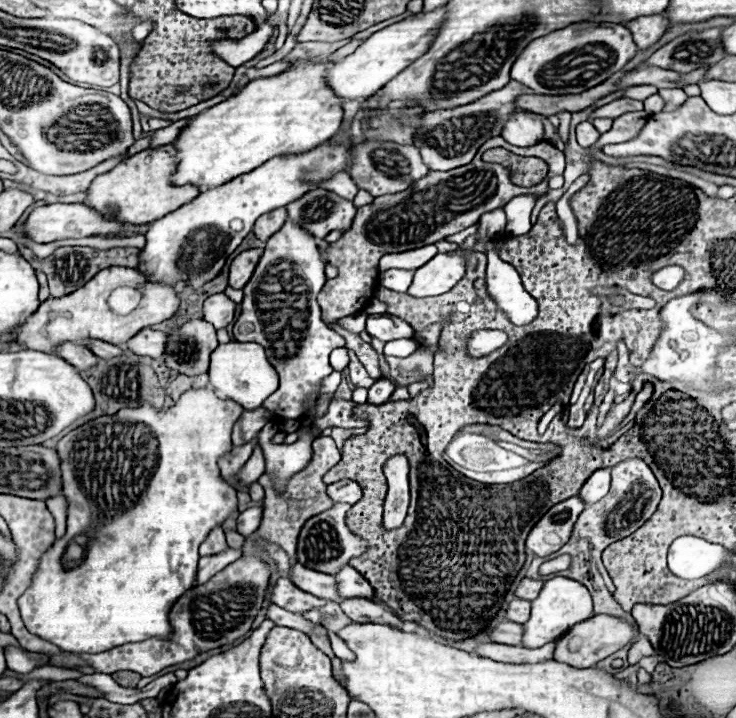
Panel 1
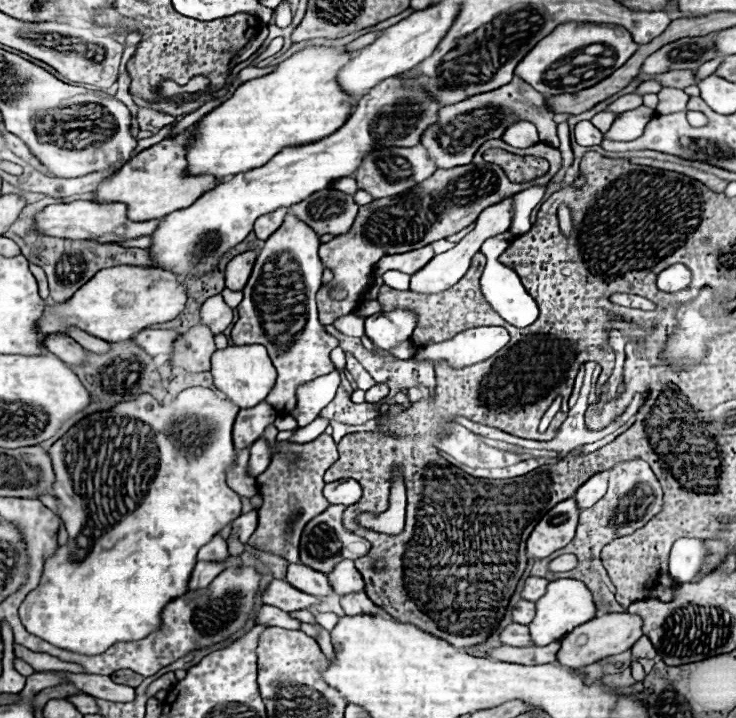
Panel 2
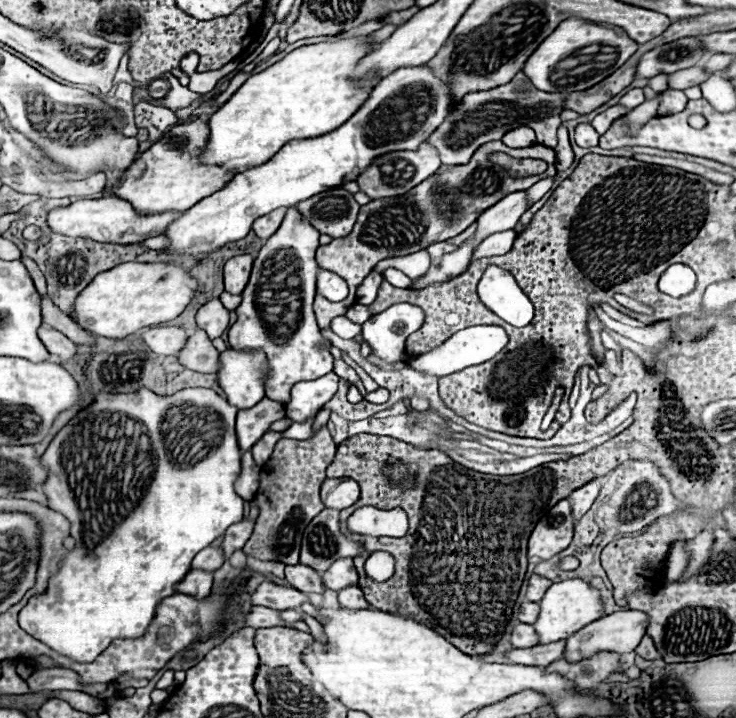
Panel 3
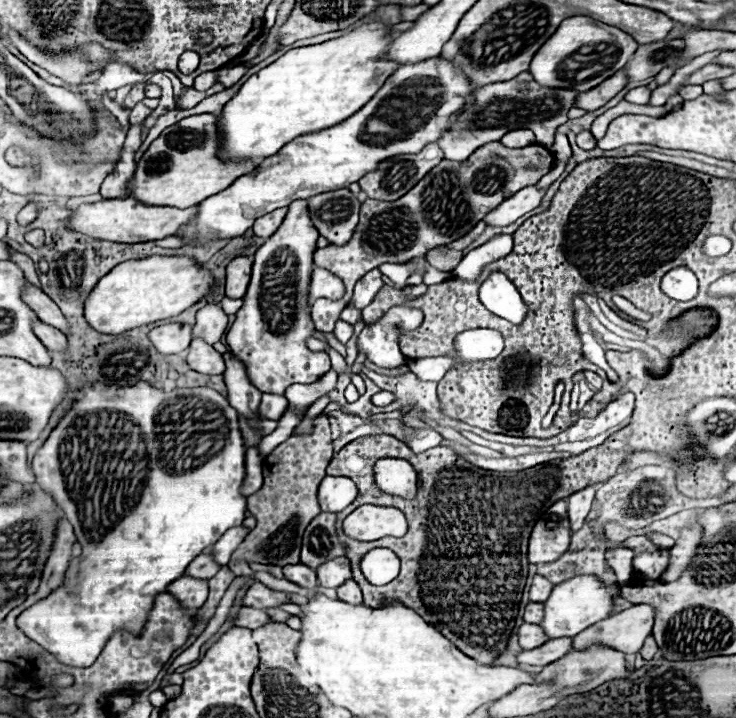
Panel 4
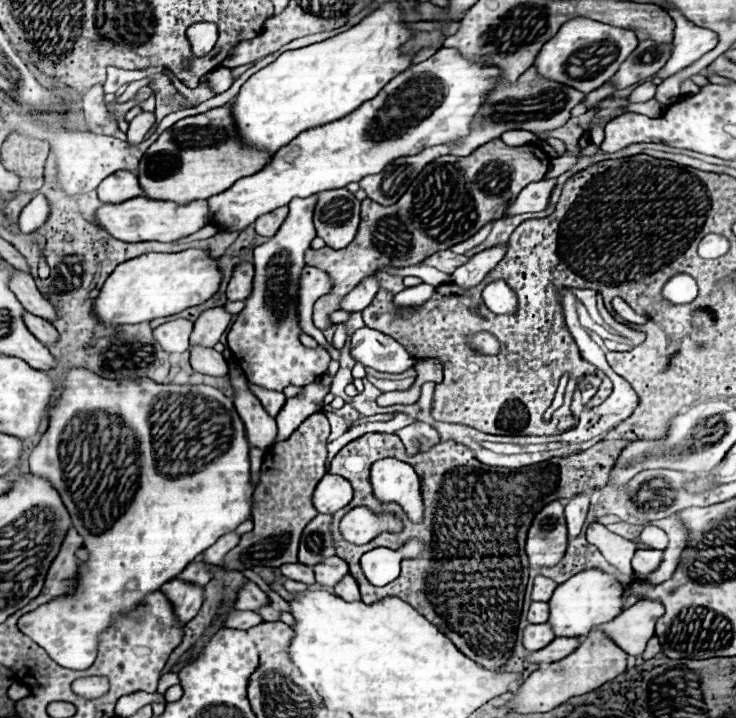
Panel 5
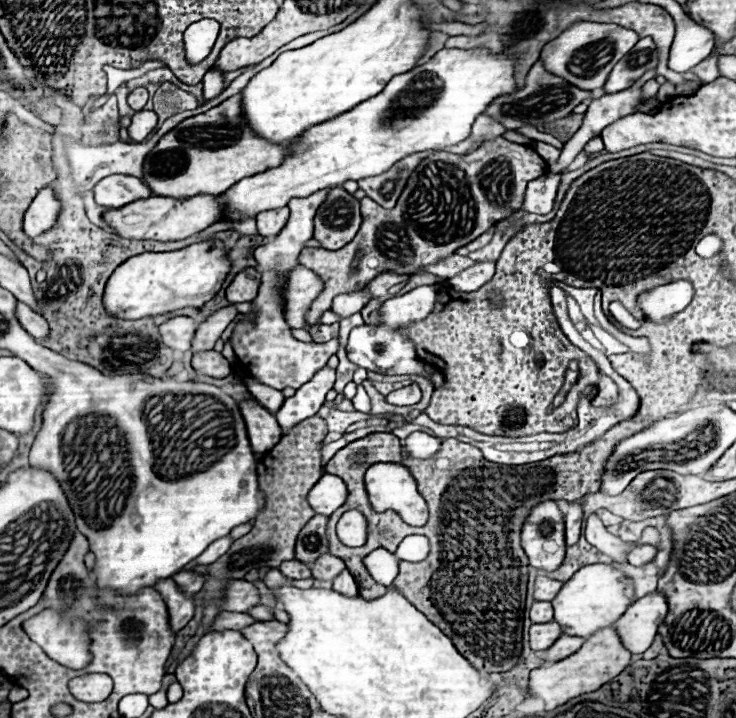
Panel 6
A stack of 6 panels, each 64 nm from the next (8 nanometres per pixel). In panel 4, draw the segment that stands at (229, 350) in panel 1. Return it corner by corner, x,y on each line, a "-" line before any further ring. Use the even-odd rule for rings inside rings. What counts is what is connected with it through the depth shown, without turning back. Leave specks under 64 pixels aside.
232,352
224,354
224,362
226,362
226,372
222,376
224,376
226,388
228,388
228,402
245,418
254,418
254,421
248,422
251,427
262,429
261,440
264,436
272,433
278,423
274,420
269,420
269,423
260,423
261,417
257,410
260,406
262,392
256,386
252,386
248,372
246,372
246,364
238,356
234,356

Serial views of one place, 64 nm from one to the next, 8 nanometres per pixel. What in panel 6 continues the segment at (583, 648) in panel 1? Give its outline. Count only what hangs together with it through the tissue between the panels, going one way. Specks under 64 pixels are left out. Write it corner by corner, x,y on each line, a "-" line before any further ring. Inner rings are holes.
652,592
636,600
616,622
616,634
630,654
642,654
658,634
658,626
668,614
666,596

